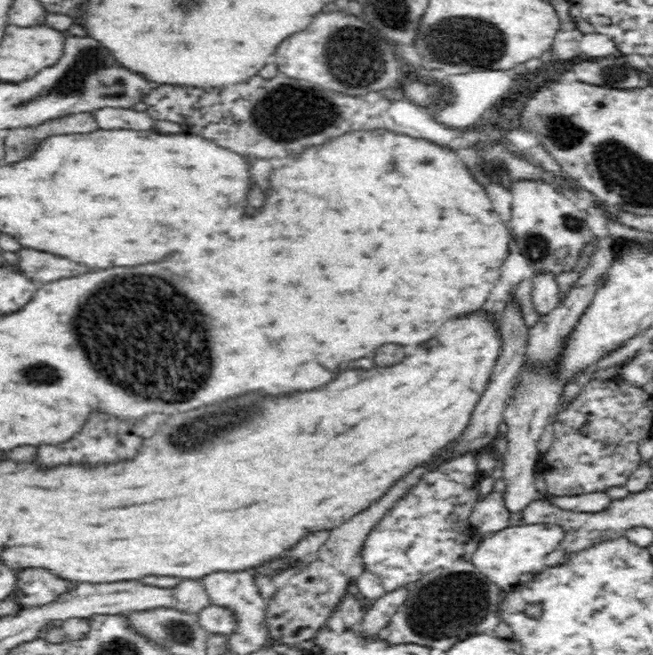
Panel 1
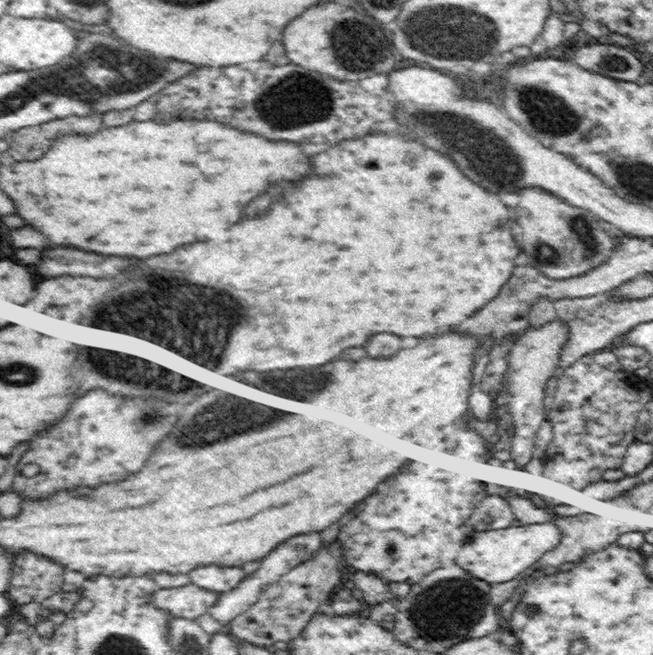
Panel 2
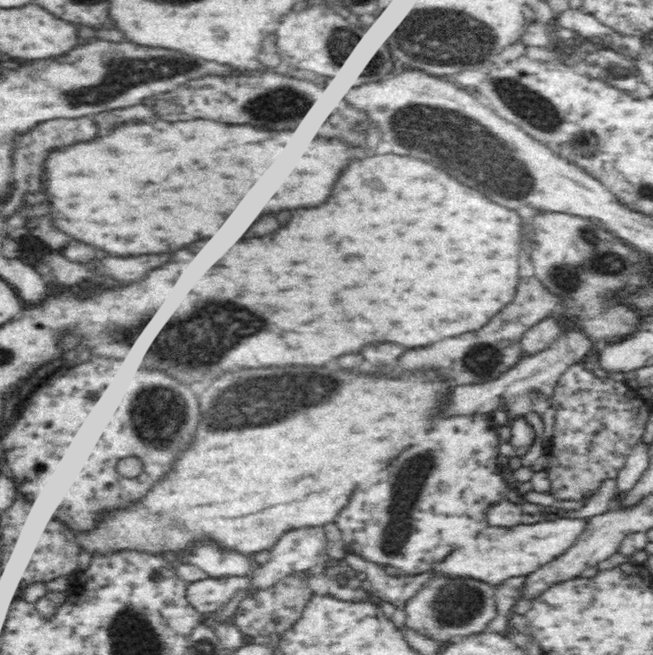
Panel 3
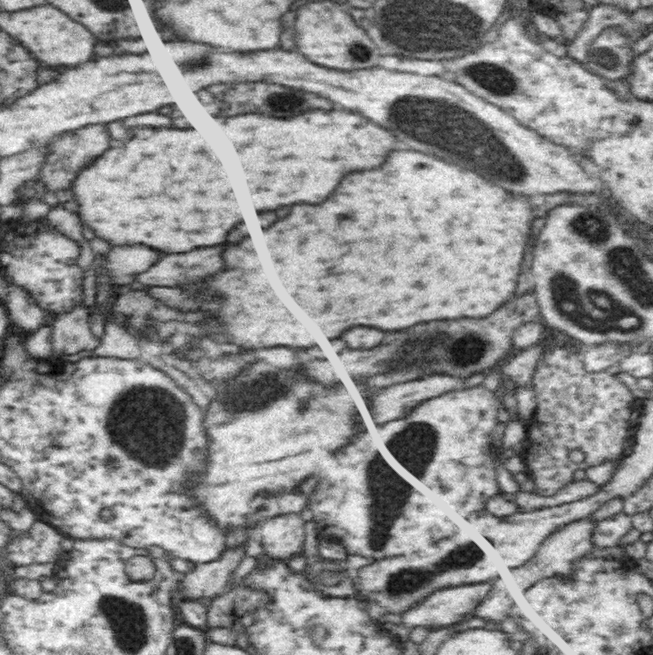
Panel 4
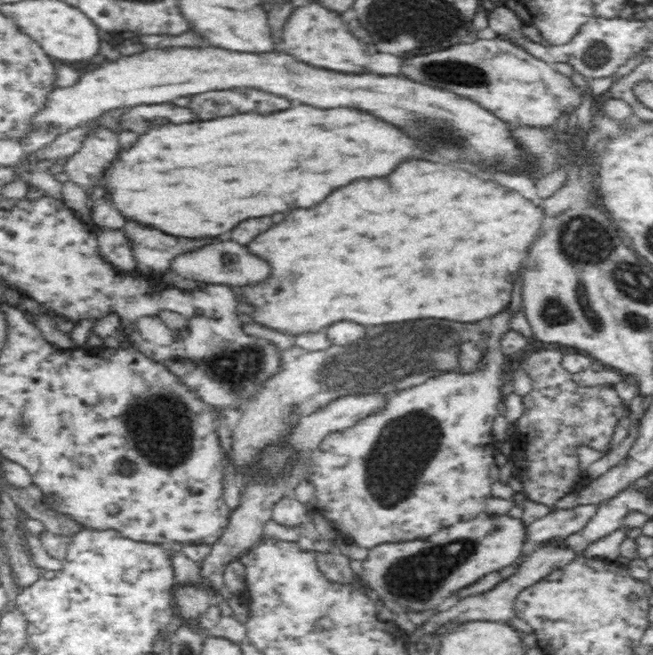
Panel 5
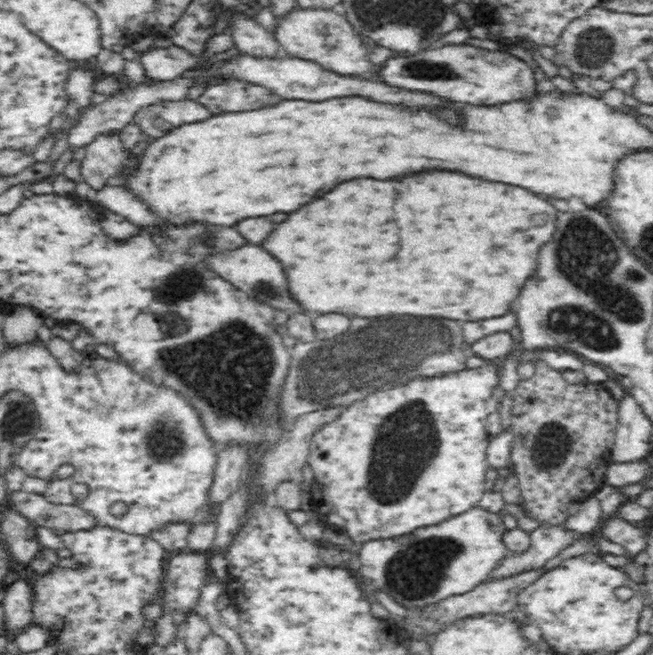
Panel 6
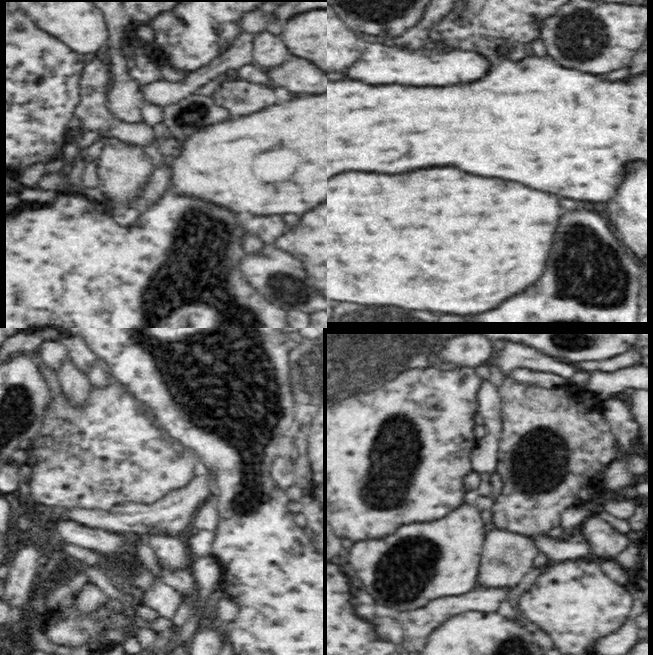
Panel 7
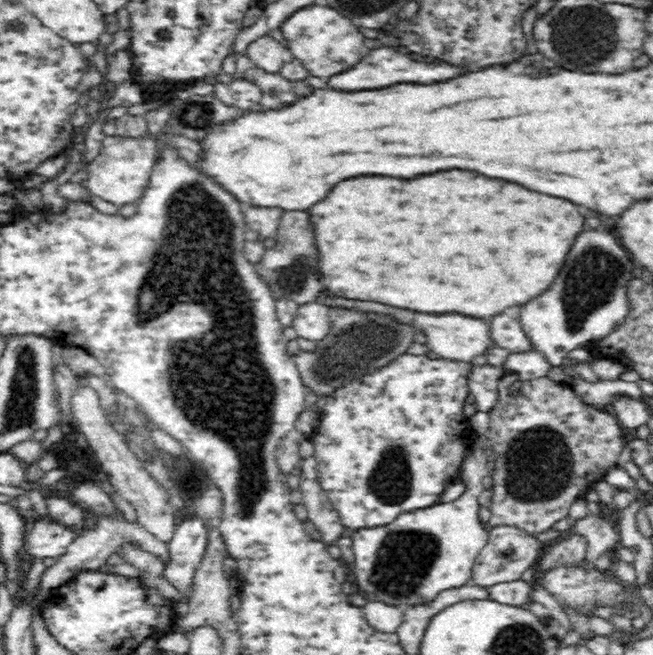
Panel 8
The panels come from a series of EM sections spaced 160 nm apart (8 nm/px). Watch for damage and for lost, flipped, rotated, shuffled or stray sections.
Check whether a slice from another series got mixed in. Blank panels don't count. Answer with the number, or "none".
none

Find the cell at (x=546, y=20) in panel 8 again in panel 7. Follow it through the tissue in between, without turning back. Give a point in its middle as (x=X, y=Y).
(x=594, y=37)

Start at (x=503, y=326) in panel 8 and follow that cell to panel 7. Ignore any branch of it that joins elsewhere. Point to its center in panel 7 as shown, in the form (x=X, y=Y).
(x=515, y=356)

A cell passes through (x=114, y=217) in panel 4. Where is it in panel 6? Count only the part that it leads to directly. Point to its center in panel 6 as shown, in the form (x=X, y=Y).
(x=251, y=164)

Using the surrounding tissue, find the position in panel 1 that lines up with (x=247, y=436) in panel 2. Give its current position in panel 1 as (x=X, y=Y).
(x=248, y=432)

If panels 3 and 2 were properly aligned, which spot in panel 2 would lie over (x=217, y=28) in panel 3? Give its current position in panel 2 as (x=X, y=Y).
(x=228, y=23)

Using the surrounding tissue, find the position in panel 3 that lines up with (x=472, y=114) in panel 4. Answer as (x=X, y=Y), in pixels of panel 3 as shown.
(x=474, y=121)

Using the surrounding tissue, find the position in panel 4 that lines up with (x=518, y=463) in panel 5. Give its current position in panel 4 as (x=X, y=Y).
(x=520, y=461)

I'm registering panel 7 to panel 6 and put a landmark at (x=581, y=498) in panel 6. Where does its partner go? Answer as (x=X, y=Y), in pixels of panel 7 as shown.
(x=575, y=504)

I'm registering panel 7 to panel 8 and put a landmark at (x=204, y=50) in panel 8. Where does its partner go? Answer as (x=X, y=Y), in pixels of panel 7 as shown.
(x=210, y=52)

